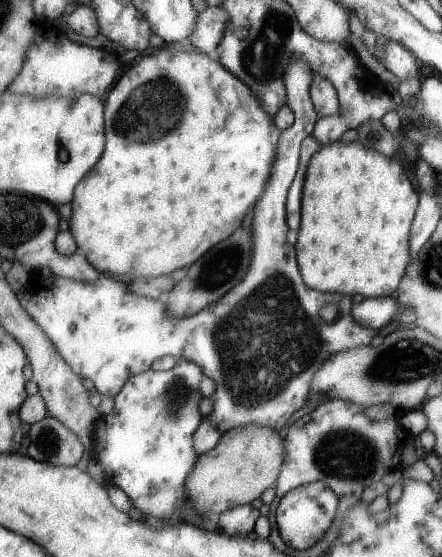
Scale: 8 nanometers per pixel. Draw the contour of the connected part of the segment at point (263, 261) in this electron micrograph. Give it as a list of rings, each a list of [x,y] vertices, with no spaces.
[[[292,58],[292,62],[284,72],[287,104],[294,112],[295,120],[290,128],[280,134],[271,179],[264,188],[264,196],[254,206],[248,223],[252,232],[252,263],[248,266],[244,279],[240,280],[240,283],[236,284],[223,299],[204,308],[196,316],[172,318],[166,314],[163,298],[152,300],[132,294],[126,290],[124,282],[116,282],[103,273],[96,276],[96,280],[81,282],[54,274],[50,278],[42,278],[40,269],[30,271],[30,283],[16,290],[20,304],[28,312],[28,316],[32,316],[36,324],[44,330],[44,334],[50,338],[60,356],[68,362],[72,372],[90,378],[100,395],[108,397],[119,395],[129,378],[151,369],[152,364],[164,356],[172,356],[177,360],[188,358],[191,362],[196,362],[206,382],[215,386],[215,392],[209,397],[213,403],[212,413],[206,420],[212,422],[221,434],[248,424],[282,429],[290,420],[290,416],[304,406],[304,400],[308,400],[310,380],[330,356],[354,346],[368,346],[370,340],[378,334],[378,330],[360,328],[362,324],[354,322],[354,318],[350,316],[352,308],[350,296],[342,296],[342,316],[338,316],[332,324],[326,324],[320,318],[320,308],[324,304],[336,304],[340,312],[340,294],[326,292],[324,298],[324,292],[308,288],[298,270],[296,250],[286,242],[287,194],[295,181],[296,172],[299,171],[300,152],[304,140],[311,136],[316,126],[320,124],[311,98],[313,76],[310,64],[304,58]]]

